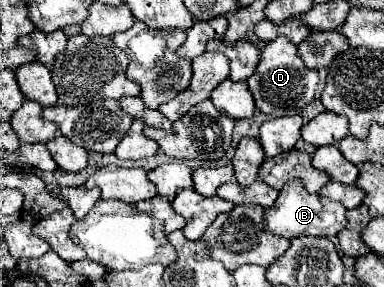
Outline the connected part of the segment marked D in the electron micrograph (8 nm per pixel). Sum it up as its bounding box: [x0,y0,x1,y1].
[247,36,317,116]

